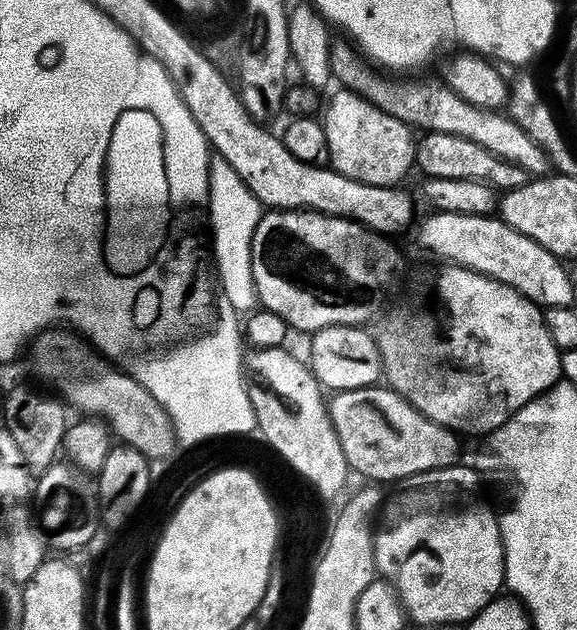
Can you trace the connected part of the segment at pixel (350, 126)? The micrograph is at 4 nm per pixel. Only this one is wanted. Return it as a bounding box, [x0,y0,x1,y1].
[320,89,416,188]

